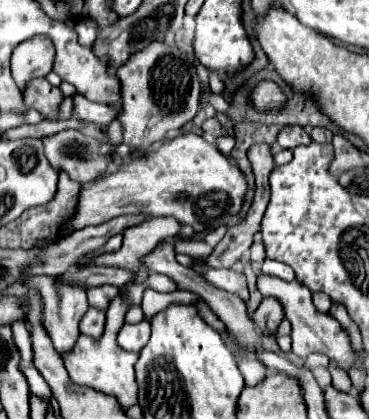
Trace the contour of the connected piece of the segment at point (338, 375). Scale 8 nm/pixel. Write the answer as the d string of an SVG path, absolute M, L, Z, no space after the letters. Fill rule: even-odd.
M334 361L329 362L329 370L332 376L332 385L342 392L349 392L352 382L347 372L339 368Z

